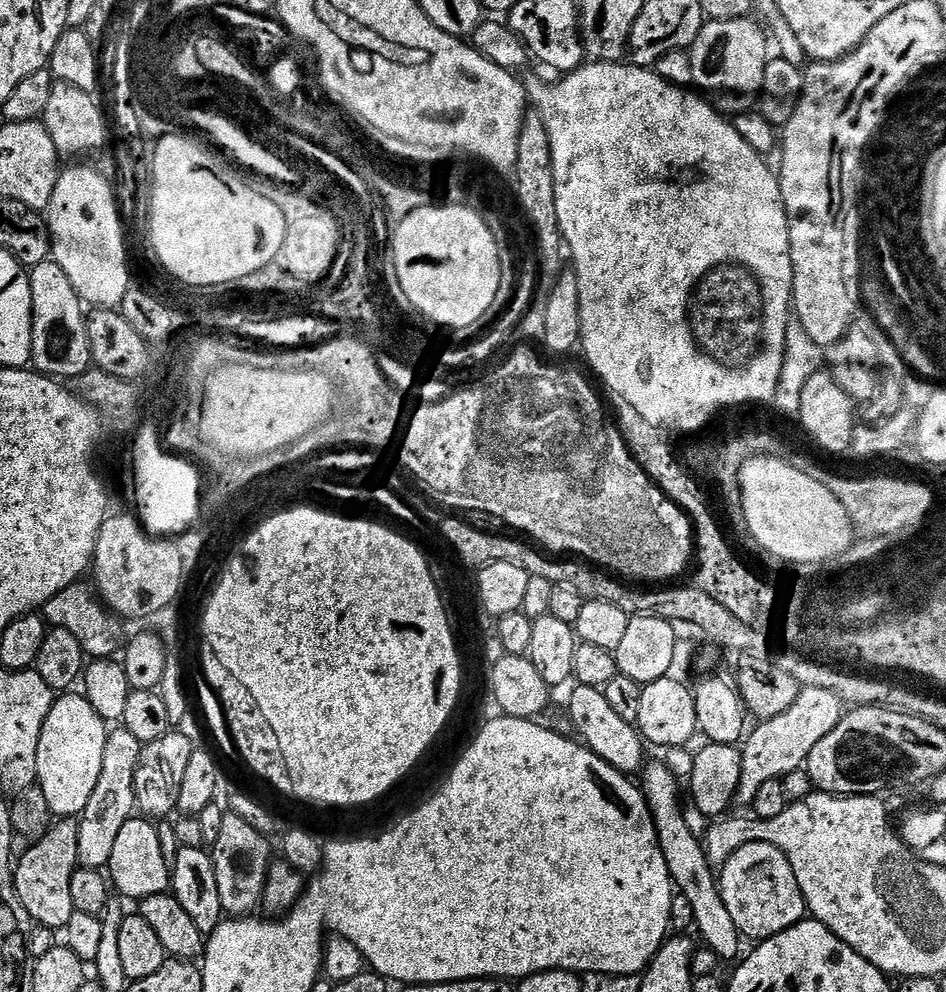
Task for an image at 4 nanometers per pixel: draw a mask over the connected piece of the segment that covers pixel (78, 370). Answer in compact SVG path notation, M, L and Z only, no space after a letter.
M49 258L41 264L31 265L28 272L30 290L32 291L32 363L31 367L41 376L51 376L67 382L72 376L78 376L93 367L92 347L88 337L88 318L85 305L79 294L70 286L70 278Z

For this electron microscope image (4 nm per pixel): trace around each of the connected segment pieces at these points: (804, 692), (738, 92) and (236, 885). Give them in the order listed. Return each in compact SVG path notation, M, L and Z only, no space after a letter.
M805 686L798 694L798 700L784 714L759 721L755 725L757 728L753 732L751 729L747 733L742 744L742 782L736 791L736 804L752 805L754 798L758 798L758 790L762 790L762 786L766 786L766 782L783 780L786 774L805 767L810 750L814 750L814 746L818 746L818 742L822 742L822 738L826 738L826 734L830 734L830 730L834 730L834 726L838 726L838 722L845 712L845 705L841 703L840 697L836 693L829 689Z
M752 18L709 19L690 49L695 87L711 97L715 107L725 113L740 114L751 109L762 90L762 74L766 74L770 59L767 38L765 29Z
M233 814L222 818L216 844L211 845L210 855L214 862L214 878L218 878L218 898L222 898L225 913L232 918L244 918L255 908L261 907L266 886L268 867L272 865L274 853L269 837L254 830L249 822Z

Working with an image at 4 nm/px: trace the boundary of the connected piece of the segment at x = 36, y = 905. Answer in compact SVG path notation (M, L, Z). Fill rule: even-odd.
M60 818L29 847L14 864L16 897L28 912L29 921L42 927L63 930L73 914L70 902L70 878L79 865L79 819Z

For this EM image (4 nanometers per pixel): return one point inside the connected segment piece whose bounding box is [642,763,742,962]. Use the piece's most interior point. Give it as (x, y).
(692, 875)

